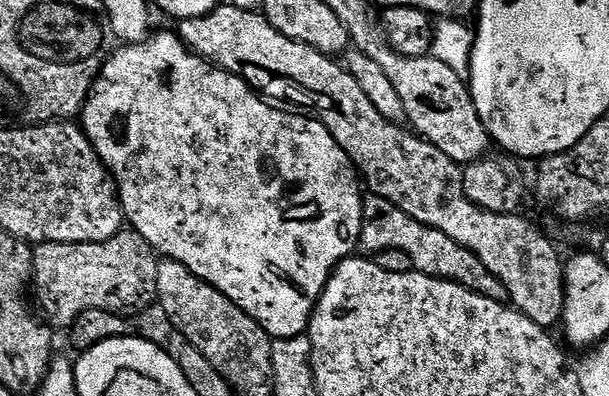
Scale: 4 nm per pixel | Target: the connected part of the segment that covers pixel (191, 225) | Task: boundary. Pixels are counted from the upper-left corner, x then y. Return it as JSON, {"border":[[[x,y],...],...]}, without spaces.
{"border":[[[179,33],[172,34],[156,34],[144,39],[143,42],[133,42],[131,44],[121,45],[120,51],[113,53],[105,62],[104,67],[100,70],[100,77],[96,79],[92,86],[88,97],[84,99],[82,107],[82,129],[84,135],[90,140],[90,144],[96,150],[96,155],[100,161],[104,163],[104,169],[108,171],[111,179],[116,184],[116,192],[120,195],[120,207],[124,210],[124,217],[127,225],[131,229],[137,230],[157,255],[163,256],[165,259],[173,262],[181,262],[186,264],[186,268],[190,268],[190,272],[194,272],[194,276],[198,276],[202,280],[209,282],[214,288],[218,288],[218,292],[222,292],[231,302],[238,304],[238,308],[242,308],[242,312],[246,312],[260,327],[268,333],[272,339],[290,338],[303,335],[308,328],[308,322],[312,319],[312,313],[316,307],[316,302],[320,299],[321,292],[326,288],[328,277],[331,276],[336,265],[343,258],[353,257],[354,251],[360,245],[360,233],[362,232],[362,220],[364,219],[364,200],[365,195],[360,194],[360,186],[362,190],[362,178],[358,173],[356,166],[350,160],[350,156],[346,156],[346,152],[342,152],[342,148],[338,144],[338,140],[334,140],[334,136],[330,136],[330,132],[323,126],[318,119],[311,116],[305,116],[300,112],[289,112],[287,109],[281,108],[279,105],[273,104],[271,101],[265,100],[261,95],[249,86],[245,78],[238,77],[237,74],[232,74],[229,70],[222,70],[219,66],[207,62],[204,58],[199,58],[193,54],[188,46],[181,40]]]}

